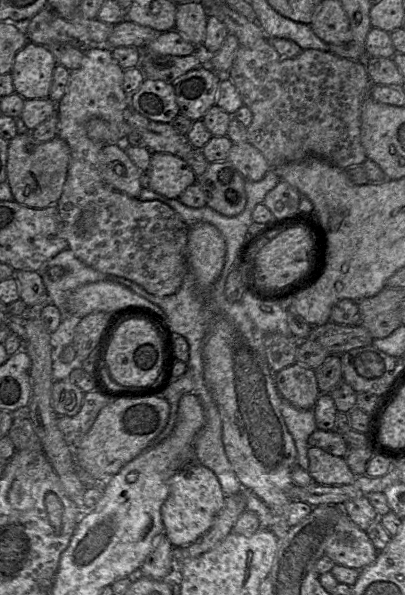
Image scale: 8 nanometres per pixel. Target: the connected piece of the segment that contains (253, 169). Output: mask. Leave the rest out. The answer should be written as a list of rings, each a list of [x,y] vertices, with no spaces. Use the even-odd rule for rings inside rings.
[[[249,142],[233,144],[227,160],[250,181],[260,181],[271,168],[263,154]]]

